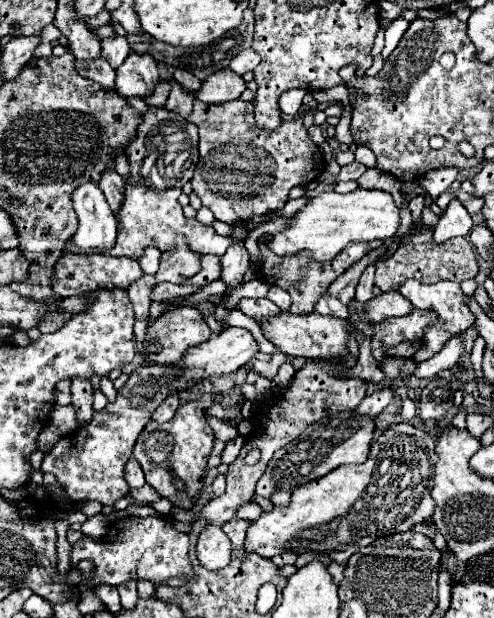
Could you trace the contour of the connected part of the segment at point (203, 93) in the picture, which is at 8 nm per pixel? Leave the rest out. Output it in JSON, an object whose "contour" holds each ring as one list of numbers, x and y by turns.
{"contour":[[225,68,203,82,201,90,197,92,197,98,201,98,205,104,223,104,229,100,237,100,245,88,245,80]]}

